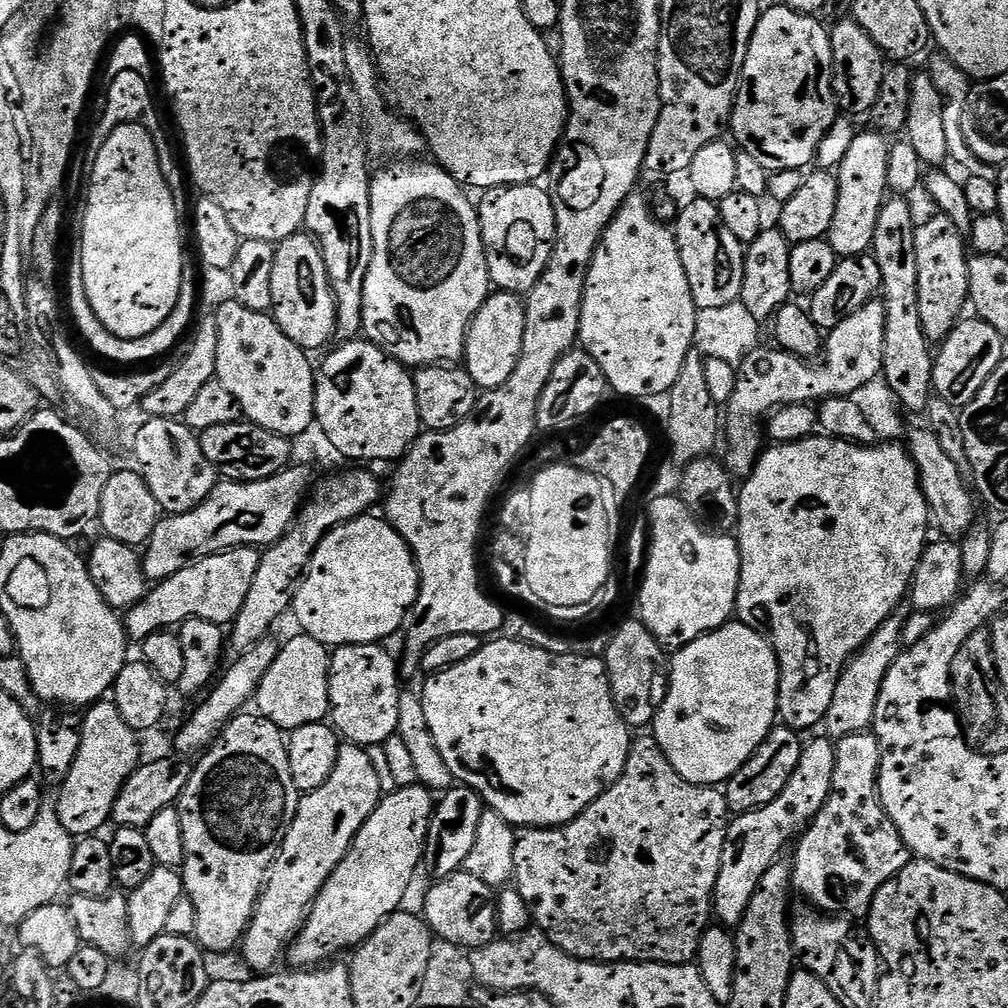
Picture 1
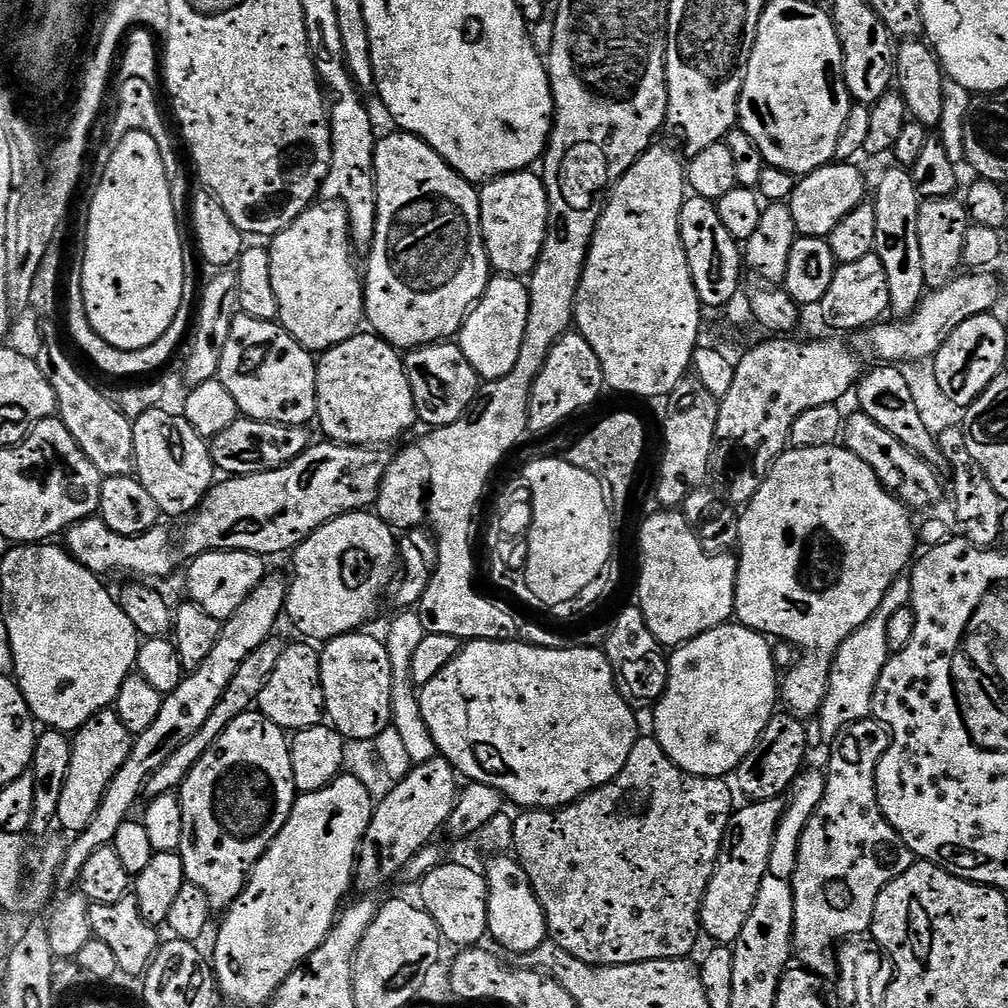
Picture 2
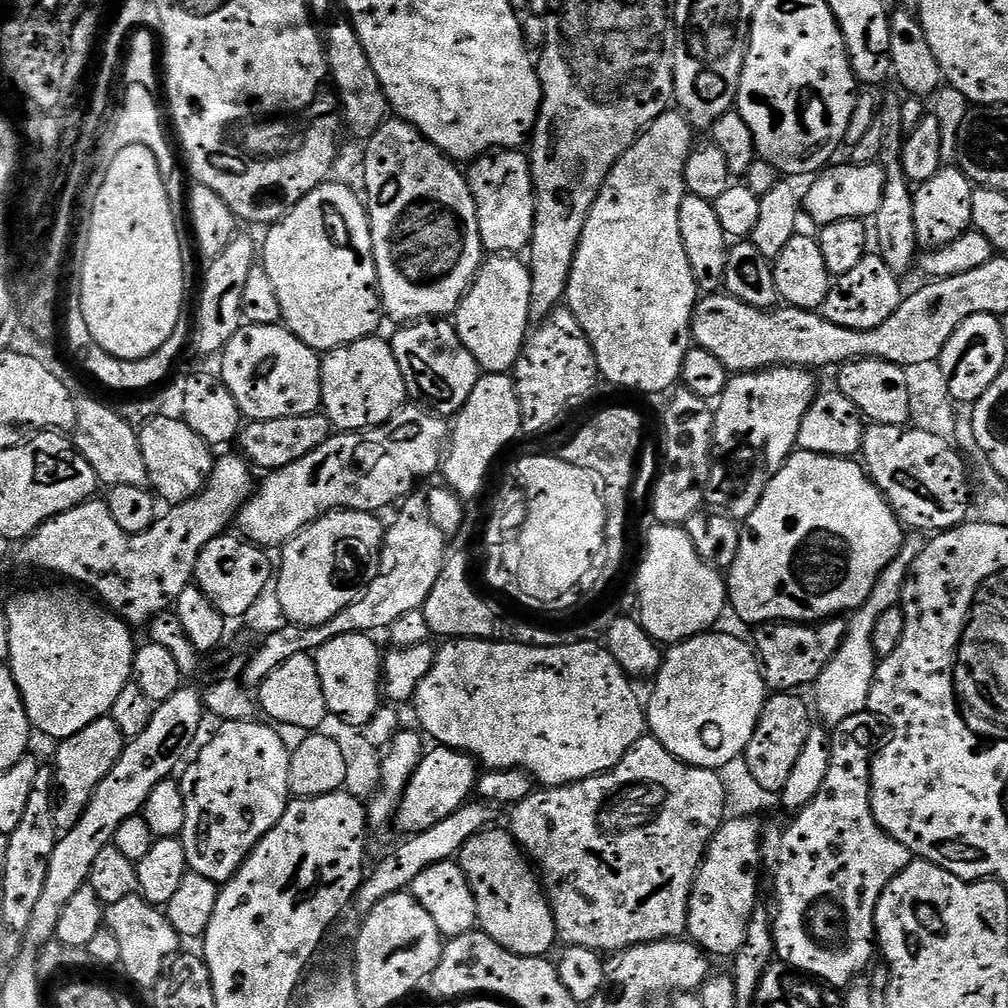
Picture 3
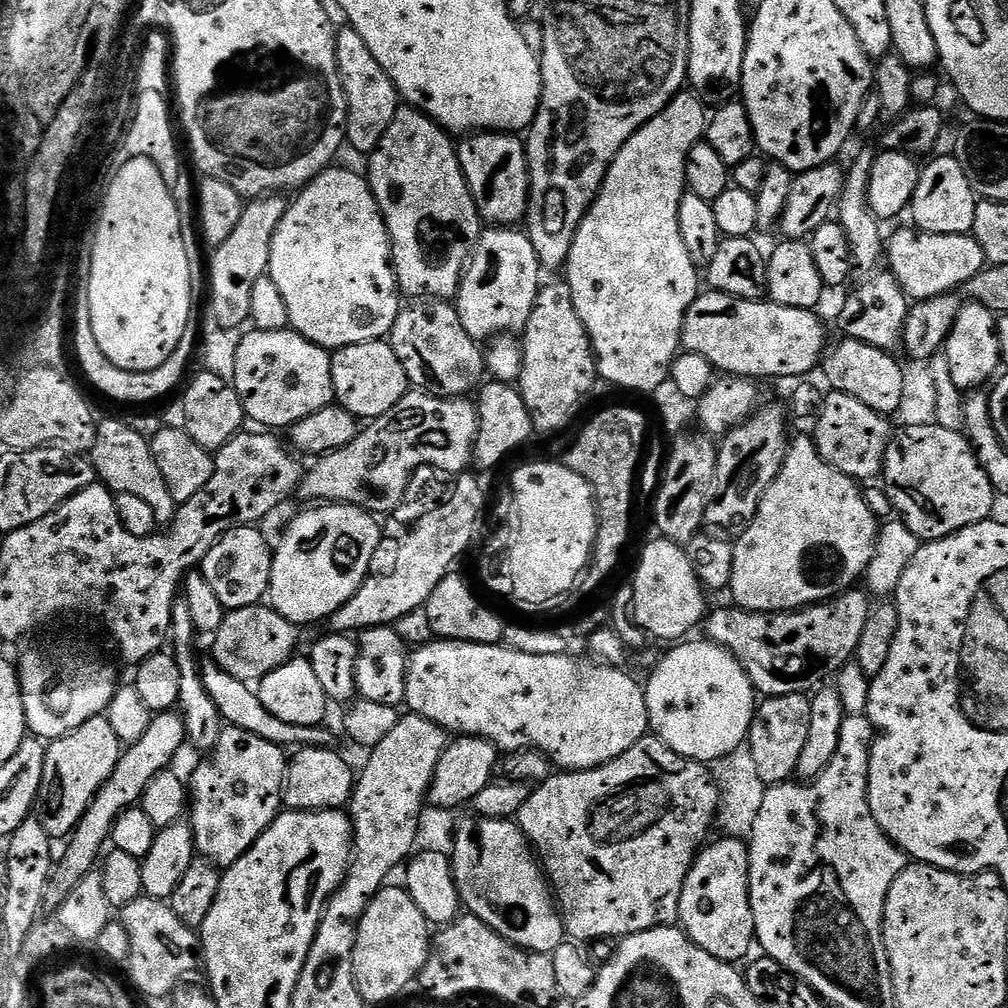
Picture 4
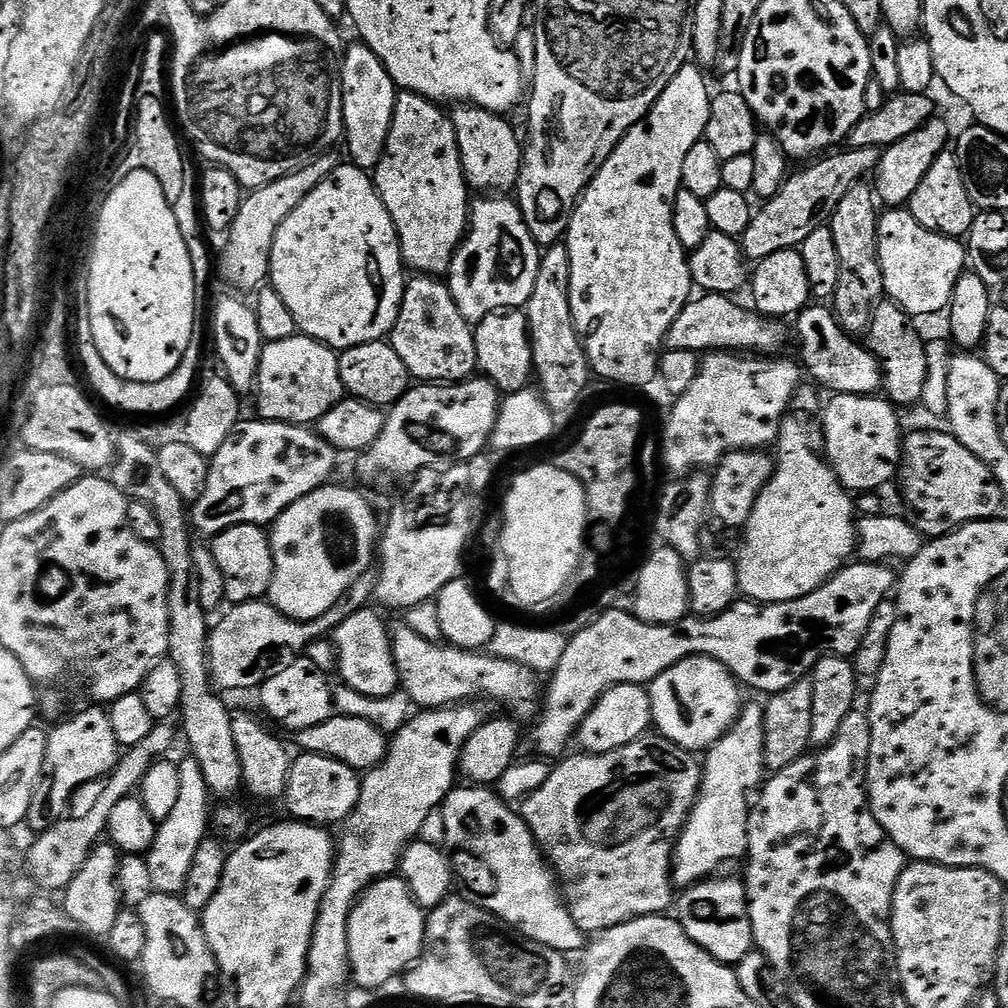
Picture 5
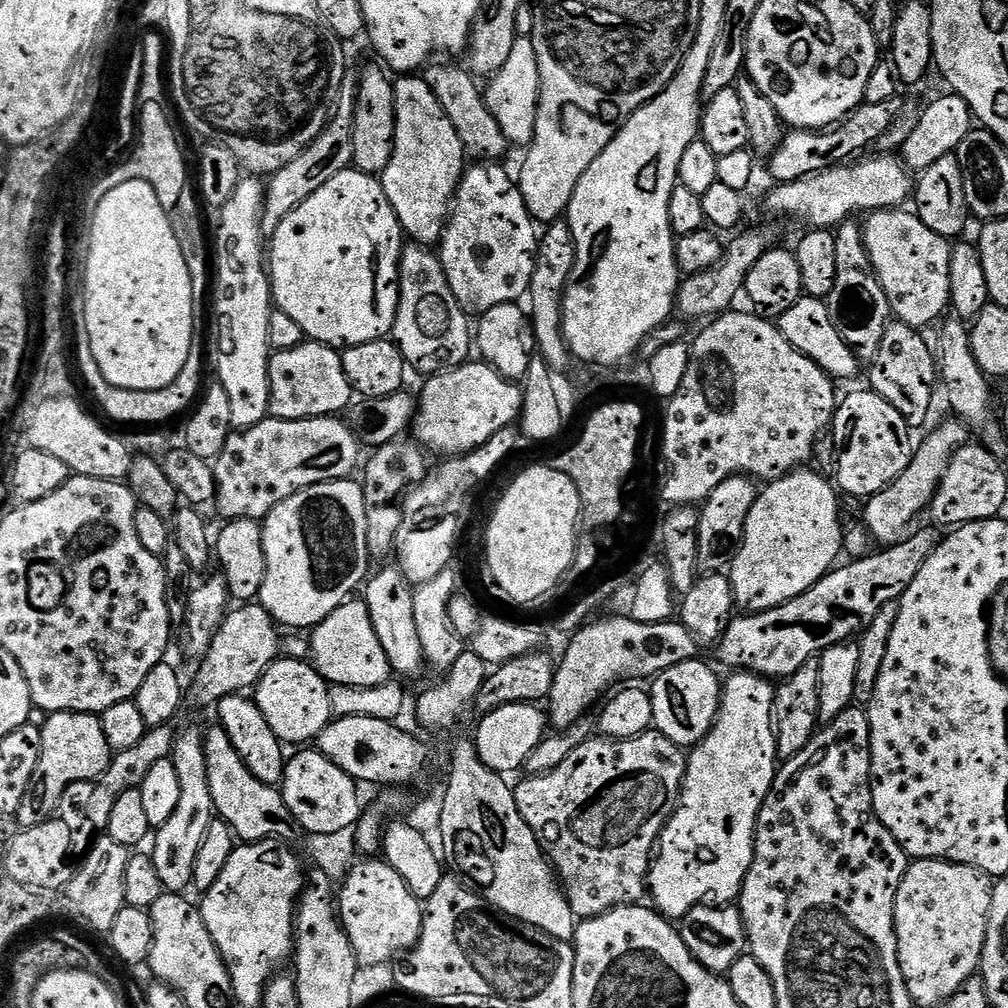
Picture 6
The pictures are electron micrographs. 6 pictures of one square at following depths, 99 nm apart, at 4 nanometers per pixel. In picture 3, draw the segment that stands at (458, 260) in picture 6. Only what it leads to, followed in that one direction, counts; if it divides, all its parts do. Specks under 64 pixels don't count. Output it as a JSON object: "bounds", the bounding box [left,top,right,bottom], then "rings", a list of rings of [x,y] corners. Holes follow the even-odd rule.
{"bounds":[454,254,532,374],"rings":[[[492,254],[481,263],[454,313],[454,323],[462,346],[474,354],[478,366],[488,374],[513,371],[530,335],[530,282],[532,273],[523,259],[512,254]]]}

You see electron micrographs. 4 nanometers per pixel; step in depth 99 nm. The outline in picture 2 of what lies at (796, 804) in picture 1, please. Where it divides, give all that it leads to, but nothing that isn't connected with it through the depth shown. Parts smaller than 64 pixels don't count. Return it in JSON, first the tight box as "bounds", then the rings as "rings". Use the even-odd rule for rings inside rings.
{"bounds":[700,799,785,946],"rings":[[[783,799],[761,800],[759,802],[748,802],[745,803],[745,805],[745,808],[737,807],[735,811],[733,811],[732,817],[728,820],[724,841],[722,842],[720,853],[716,859],[716,869],[708,880],[708,889],[700,903],[700,926],[703,935],[705,937],[709,936],[712,942],[720,946],[731,946],[735,944],[738,934],[742,934],[742,926],[746,926],[746,918],[750,918],[750,910],[754,910],[754,898],[758,894],[758,886],[762,886],[762,874],[766,874],[766,862],[770,862],[770,846],[774,846],[774,830],[778,830],[778,822],[780,821],[781,814],[784,812],[785,801]]]}

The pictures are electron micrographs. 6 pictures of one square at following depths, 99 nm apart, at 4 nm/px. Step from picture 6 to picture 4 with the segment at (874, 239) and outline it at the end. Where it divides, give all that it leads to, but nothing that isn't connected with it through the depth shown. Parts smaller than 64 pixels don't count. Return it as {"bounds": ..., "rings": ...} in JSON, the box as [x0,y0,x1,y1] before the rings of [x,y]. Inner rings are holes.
{"bounds":[886,226,986,302],"rings":[[[915,226],[907,227],[900,228],[893,236],[887,237],[886,264],[893,278],[908,295],[909,301],[919,302],[955,293],[967,286],[979,272],[984,271],[986,261],[982,246],[978,246],[971,234],[930,234],[921,232]]]}

